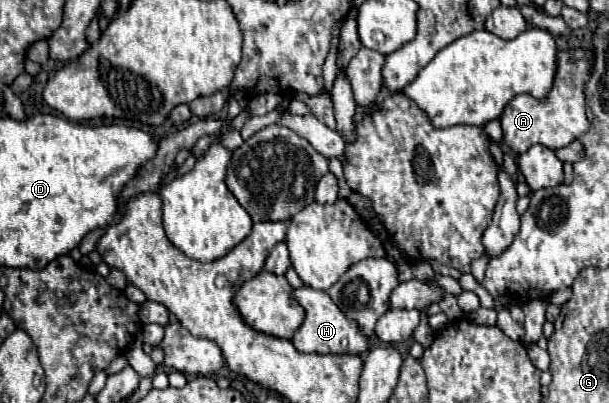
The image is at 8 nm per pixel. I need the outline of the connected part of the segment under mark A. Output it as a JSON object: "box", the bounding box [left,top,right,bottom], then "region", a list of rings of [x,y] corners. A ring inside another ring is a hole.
{"box":[501,48,593,154],"region":[[[583,48],[573,50],[561,50],[557,54],[557,76],[551,94],[541,102],[529,94],[515,96],[501,114],[501,126],[503,126],[503,142],[517,154],[525,152],[533,144],[543,144],[551,150],[563,148],[583,136],[589,130],[589,120],[585,116],[585,80],[589,78],[593,66],[593,52]]]}

